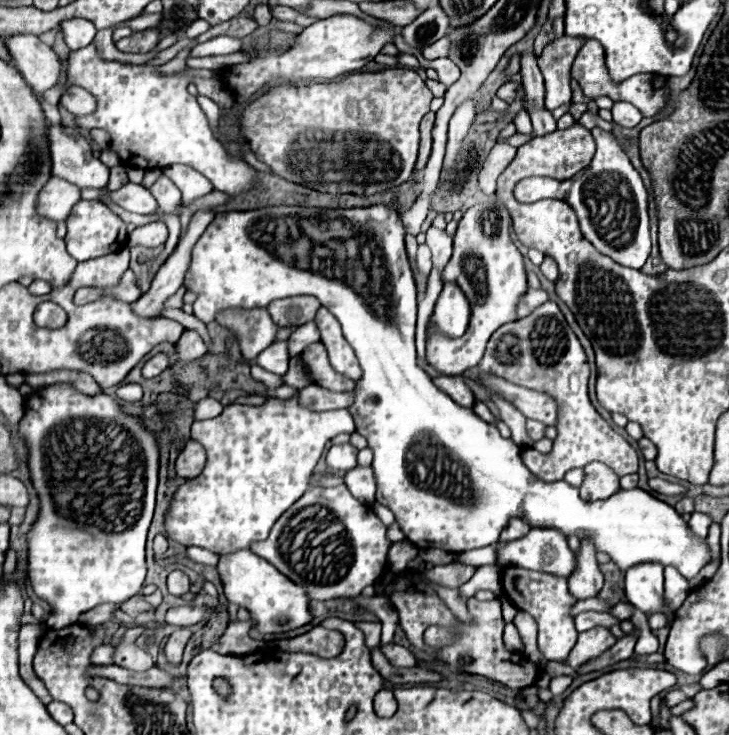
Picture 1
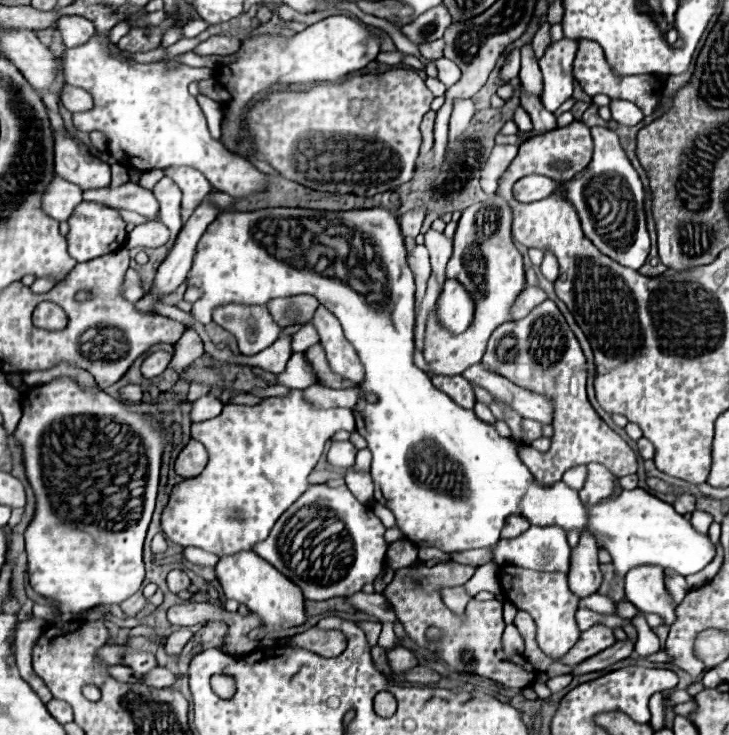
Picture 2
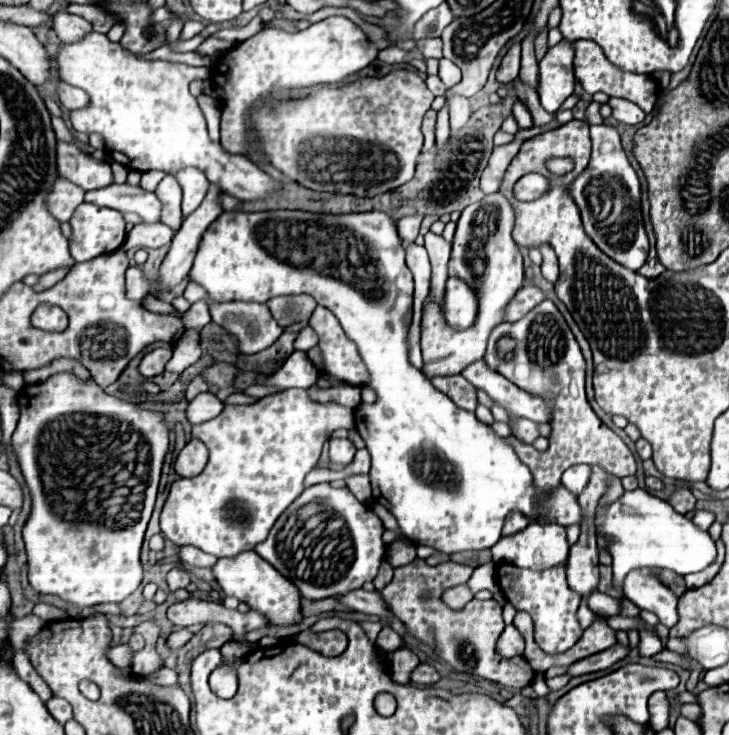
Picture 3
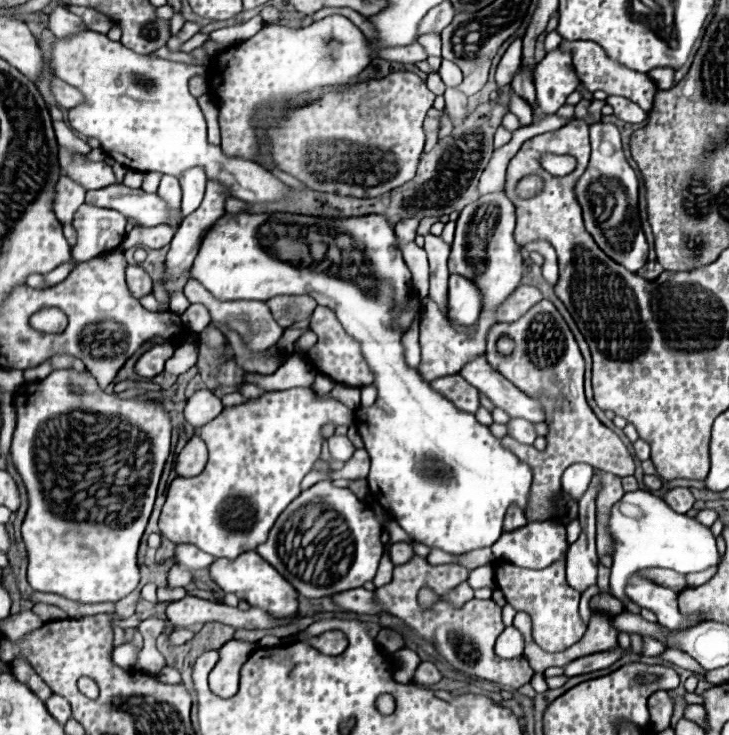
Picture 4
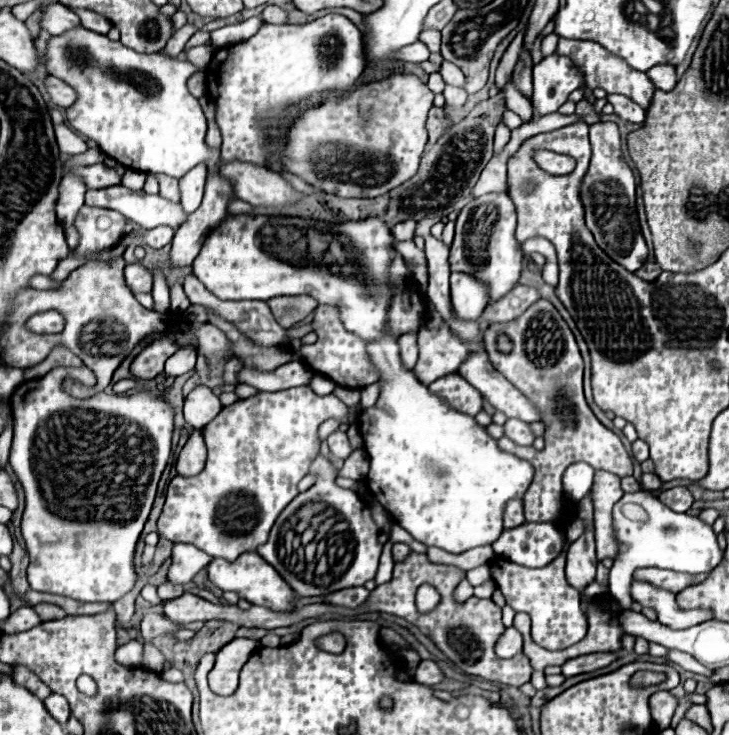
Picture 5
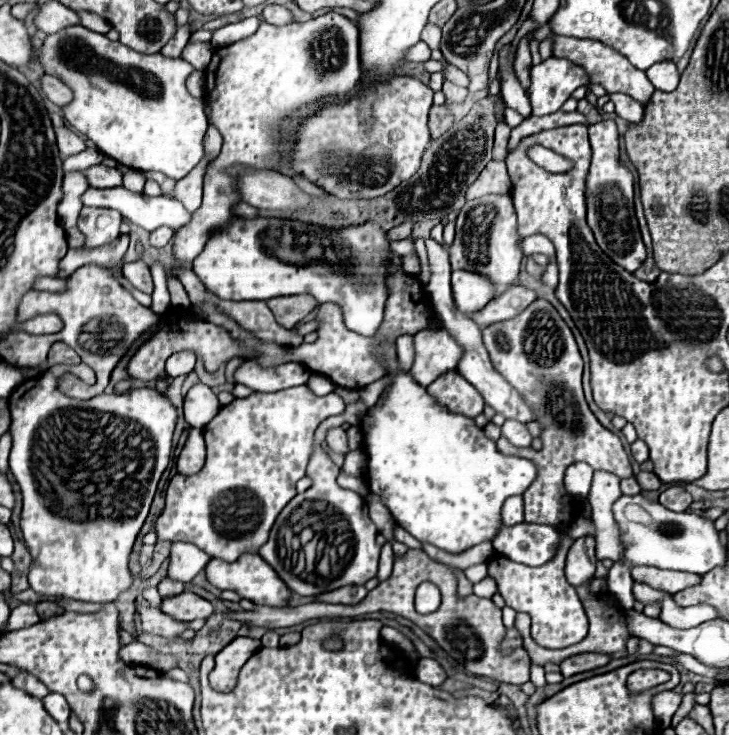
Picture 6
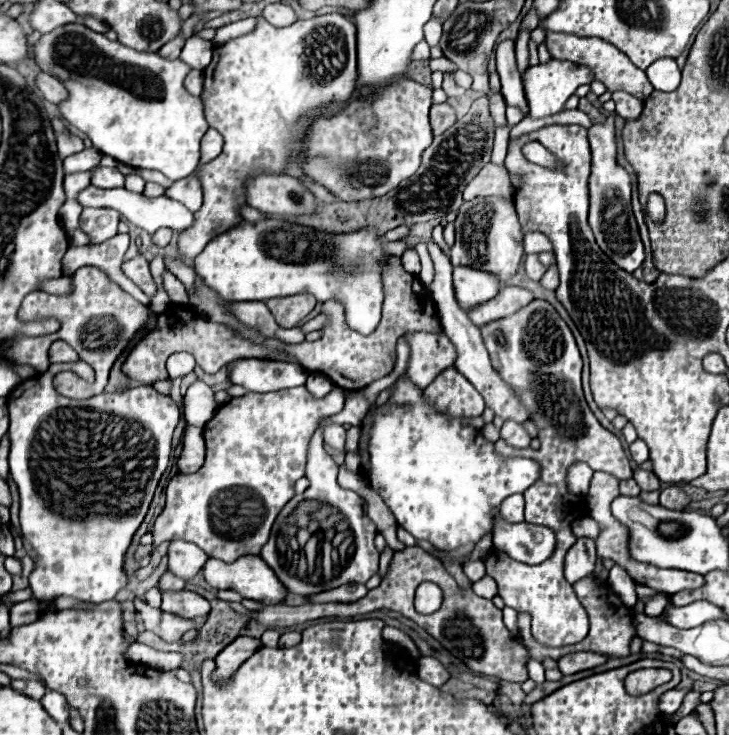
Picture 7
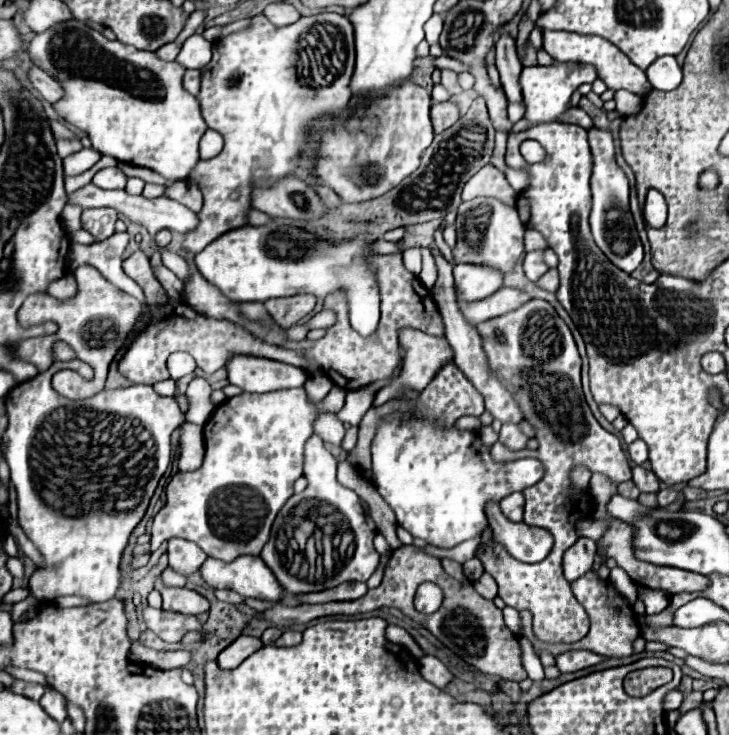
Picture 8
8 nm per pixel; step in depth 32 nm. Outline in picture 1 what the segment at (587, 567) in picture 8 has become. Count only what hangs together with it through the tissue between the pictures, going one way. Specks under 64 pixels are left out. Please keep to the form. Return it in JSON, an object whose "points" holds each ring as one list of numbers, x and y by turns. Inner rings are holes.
{"points":[[582,542,580,552,576,556,578,568,576,572,568,578,568,588,570,594,576,600,586,600,586,598,594,598,604,584,604,576,598,570,598,562,596,562,596,552,594,546,590,542]]}

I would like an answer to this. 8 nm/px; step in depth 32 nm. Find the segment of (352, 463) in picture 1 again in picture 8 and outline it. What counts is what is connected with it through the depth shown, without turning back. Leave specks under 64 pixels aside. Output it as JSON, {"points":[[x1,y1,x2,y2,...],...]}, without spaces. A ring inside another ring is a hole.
{"points":[[320,414,316,418,314,432,320,434,324,442,334,444,334,446,342,446,342,440,344,440,344,434,346,434,342,422,338,422,334,414]]}

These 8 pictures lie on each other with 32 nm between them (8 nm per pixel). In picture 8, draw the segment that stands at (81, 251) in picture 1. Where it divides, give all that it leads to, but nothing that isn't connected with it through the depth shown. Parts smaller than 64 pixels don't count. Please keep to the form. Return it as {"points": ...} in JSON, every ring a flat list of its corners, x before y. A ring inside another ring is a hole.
{"points":[[86,208,82,212,82,228,90,232,96,242,102,242,116,232,116,220,118,212,112,208]]}

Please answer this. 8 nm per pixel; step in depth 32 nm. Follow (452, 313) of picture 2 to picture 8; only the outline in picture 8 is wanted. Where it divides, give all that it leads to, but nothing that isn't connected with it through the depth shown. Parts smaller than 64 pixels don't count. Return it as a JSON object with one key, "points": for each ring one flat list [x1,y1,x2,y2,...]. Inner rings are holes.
{"points":[[476,264,454,266,454,284,462,300,484,300,502,288,502,274]]}

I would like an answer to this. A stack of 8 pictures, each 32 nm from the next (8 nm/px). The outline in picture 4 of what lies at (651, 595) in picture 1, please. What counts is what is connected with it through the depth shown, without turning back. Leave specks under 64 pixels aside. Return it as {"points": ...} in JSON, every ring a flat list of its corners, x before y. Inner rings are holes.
{"points":[[634,572,628,580,626,594,632,602,636,602,640,608,648,608,658,616,658,624,666,626,668,630,680,628,684,624,684,616,678,612,678,594,668,588,658,588,654,580,646,580,638,572]]}

